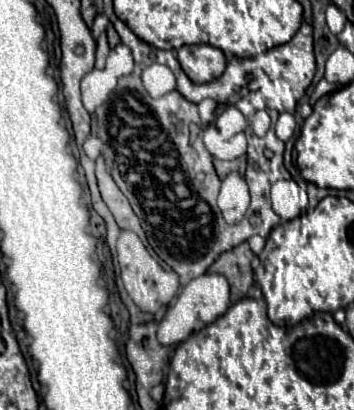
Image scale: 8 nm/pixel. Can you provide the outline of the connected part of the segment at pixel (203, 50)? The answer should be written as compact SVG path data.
M185 45L177 49L177 59L185 75L197 85L215 81L227 65L223 51L211 45Z

